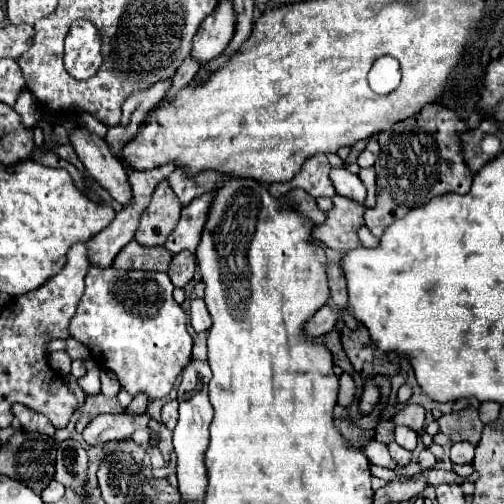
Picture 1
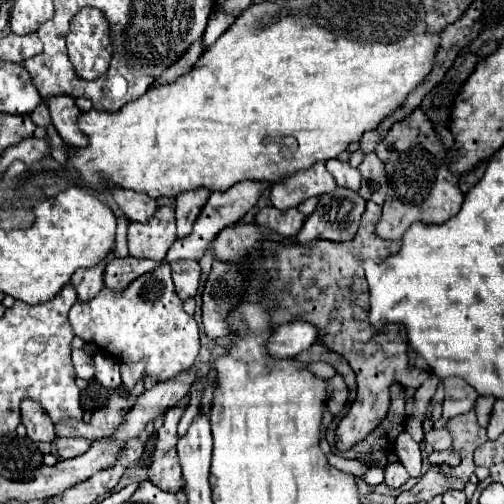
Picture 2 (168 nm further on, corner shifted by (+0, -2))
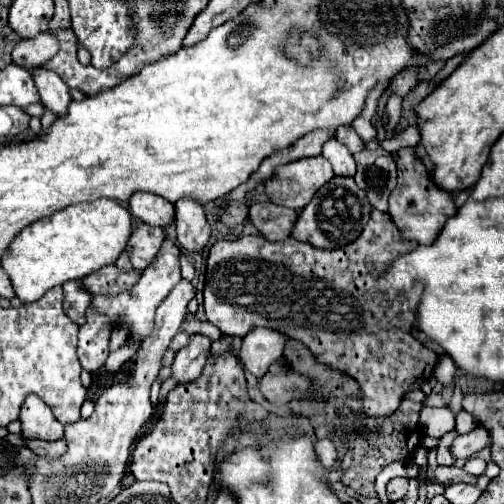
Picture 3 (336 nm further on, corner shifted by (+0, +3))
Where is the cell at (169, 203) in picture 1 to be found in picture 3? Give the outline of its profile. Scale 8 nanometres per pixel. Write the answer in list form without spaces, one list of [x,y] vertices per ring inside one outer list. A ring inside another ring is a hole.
[[[140,224],[132,232],[132,236],[128,240],[128,248],[126,248],[132,266],[136,270],[144,270],[154,260],[154,256],[160,250],[164,238],[166,238],[166,234],[164,234],[162,228]]]

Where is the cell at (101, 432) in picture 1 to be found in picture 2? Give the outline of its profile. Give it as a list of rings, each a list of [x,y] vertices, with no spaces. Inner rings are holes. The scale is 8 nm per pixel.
[[[58,439],[56,441],[56,451],[62,459],[72,459],[72,457],[78,457],[82,453],[86,453],[90,449],[90,441],[88,439]]]

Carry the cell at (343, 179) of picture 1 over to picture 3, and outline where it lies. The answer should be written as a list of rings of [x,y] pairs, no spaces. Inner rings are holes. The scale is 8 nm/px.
[[[336,138],[328,140],[322,148],[322,156],[332,164],[334,174],[338,176],[354,176],[356,174],[356,164],[354,164],[354,156],[350,154],[350,150],[340,144]]]

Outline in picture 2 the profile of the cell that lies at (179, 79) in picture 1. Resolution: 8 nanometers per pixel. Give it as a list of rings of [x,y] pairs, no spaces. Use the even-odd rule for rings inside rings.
[[[216,11],[212,15],[212,19],[208,21],[208,27],[204,31],[204,37],[202,37],[202,47],[204,51],[216,43],[216,39],[228,29],[228,23],[224,23],[224,15],[220,15],[220,11]]]

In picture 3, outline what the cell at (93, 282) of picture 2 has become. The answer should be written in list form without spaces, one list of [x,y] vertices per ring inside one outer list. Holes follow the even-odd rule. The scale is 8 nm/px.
[[[78,282],[64,284],[64,306],[68,306],[68,316],[78,326],[82,326],[86,322],[84,310],[90,306],[90,302],[92,302],[92,296]]]

